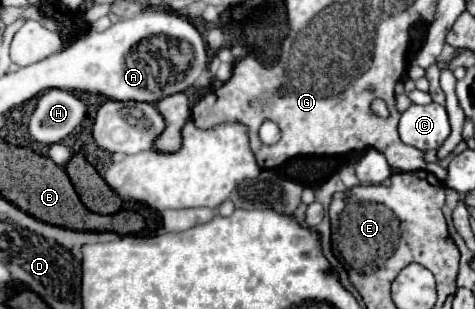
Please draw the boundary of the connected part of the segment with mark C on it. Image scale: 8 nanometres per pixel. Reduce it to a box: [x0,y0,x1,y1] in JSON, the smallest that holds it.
[399,105,451,151]

